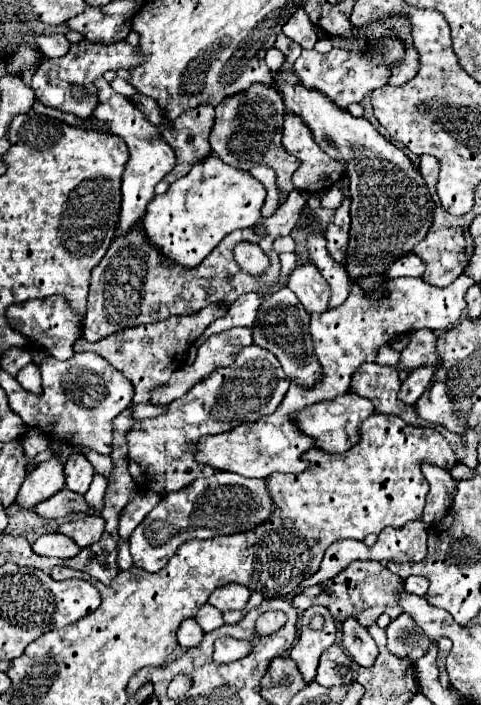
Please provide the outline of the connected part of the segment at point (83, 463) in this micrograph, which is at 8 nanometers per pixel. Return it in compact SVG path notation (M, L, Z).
M75 454L65 462L65 478L67 478L65 486L77 494L85 494L89 490L93 474L95 470L91 468L89 460L81 454Z

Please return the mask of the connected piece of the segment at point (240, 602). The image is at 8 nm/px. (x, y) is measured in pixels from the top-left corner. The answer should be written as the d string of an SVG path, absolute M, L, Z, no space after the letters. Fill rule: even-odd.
M227 584L227 586L221 586L217 588L211 598L209 598L209 604L215 606L217 610L221 612L227 612L227 610L243 610L247 600L251 596L251 590L247 586L239 586L239 584Z

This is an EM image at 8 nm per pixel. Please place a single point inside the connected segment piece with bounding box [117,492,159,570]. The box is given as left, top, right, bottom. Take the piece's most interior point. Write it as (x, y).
(137, 510)

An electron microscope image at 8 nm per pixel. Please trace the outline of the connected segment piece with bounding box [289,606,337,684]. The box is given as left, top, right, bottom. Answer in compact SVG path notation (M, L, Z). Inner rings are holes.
M313 606L309 610L305 610L303 618L301 618L301 636L297 638L297 642L293 644L289 656L295 660L299 672L303 674L303 680L307 684L311 684L315 680L315 672L317 672L317 664L319 664L319 656L323 650L327 650L333 642L335 642L335 620L333 616L327 612L327 608L323 606ZM313 616L323 616L325 624L319 630L311 630L311 618Z

